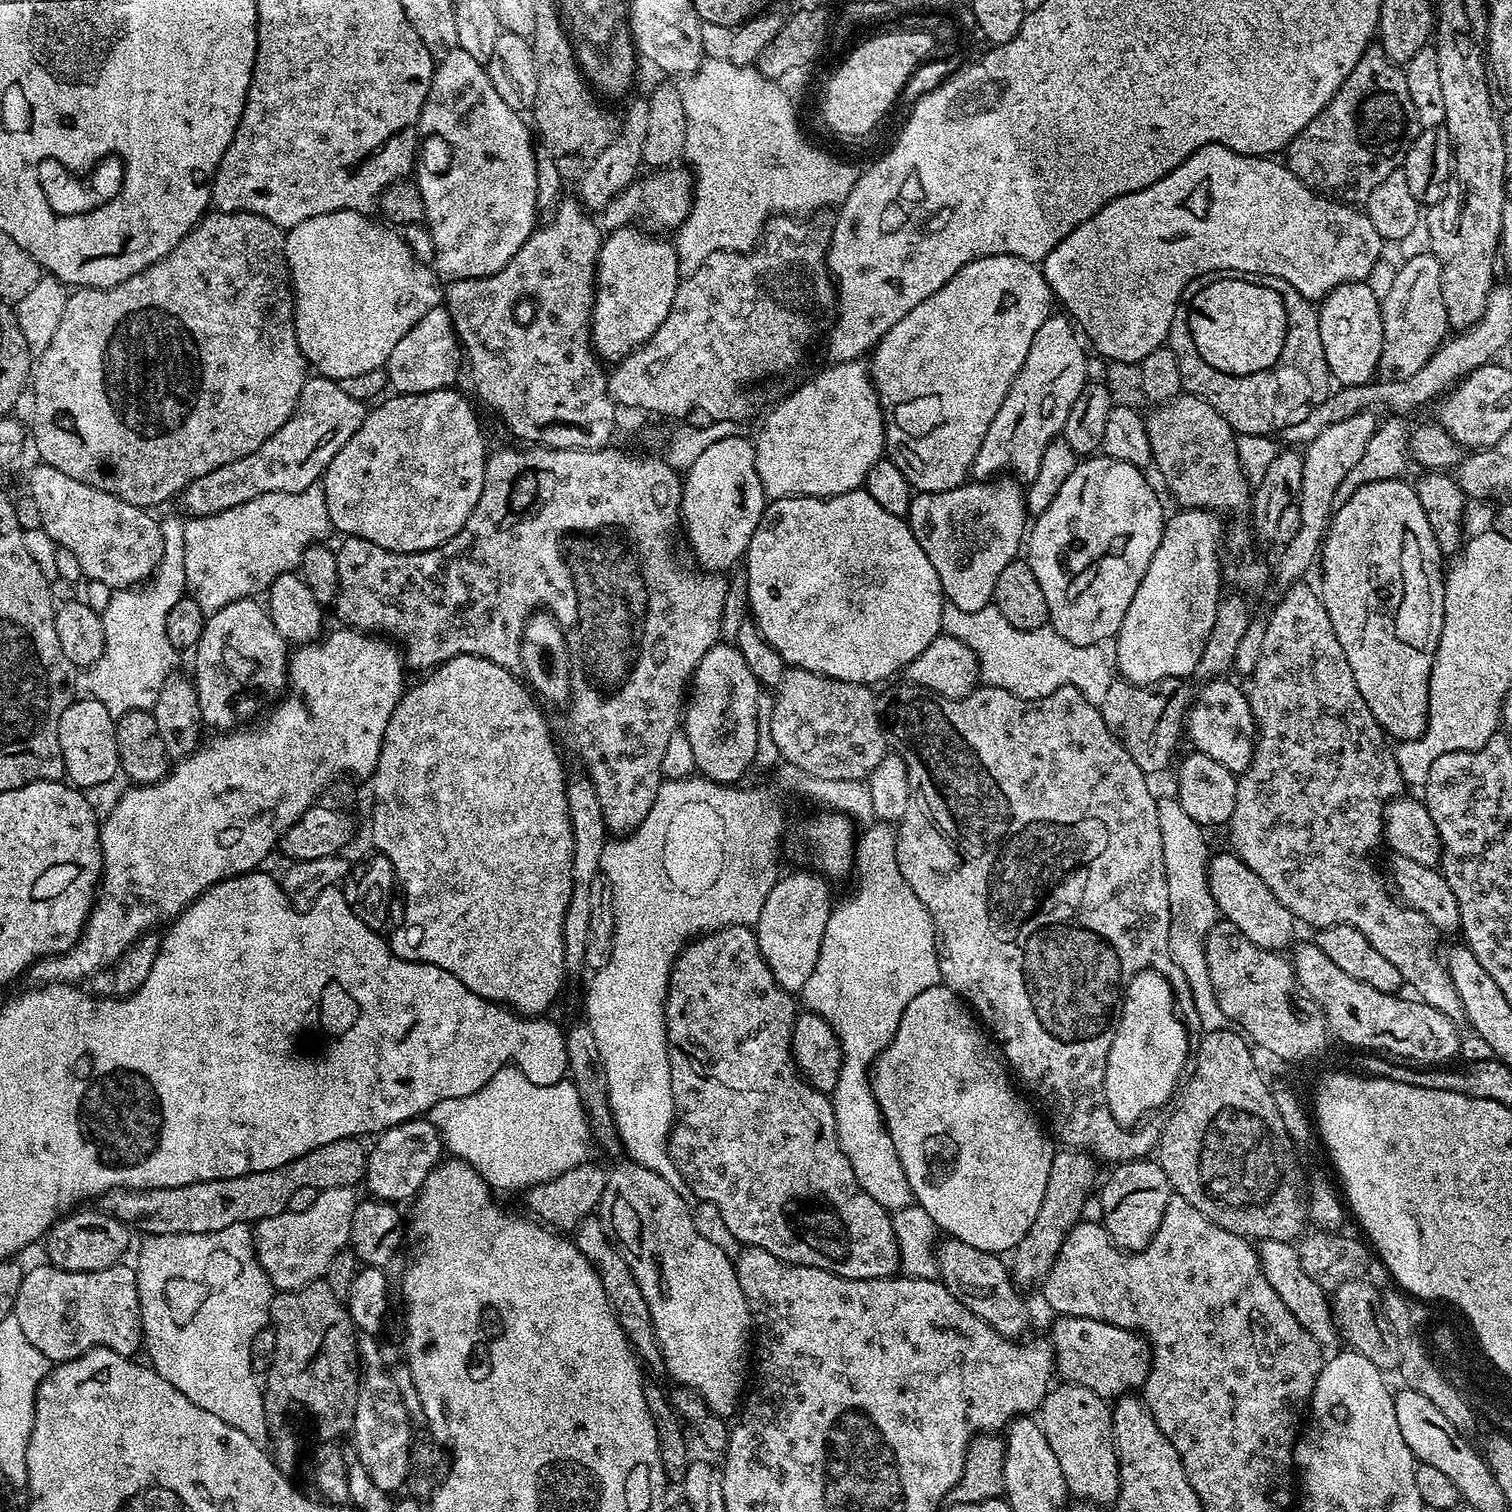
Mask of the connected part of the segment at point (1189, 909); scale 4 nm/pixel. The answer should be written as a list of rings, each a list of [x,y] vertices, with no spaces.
[[[1171,795],[1157,799],[1158,826],[1162,830],[1162,862],[1166,862],[1166,882],[1170,894],[1170,950],[1174,962],[1182,966],[1182,974],[1186,974],[1186,982],[1190,982],[1190,994],[1194,994],[1194,1006],[1198,1009],[1200,1026],[1204,1032],[1213,1032],[1229,1023],[1226,1014],[1222,1014],[1222,1006],[1210,982],[1210,970],[1206,970],[1206,954],[1204,953],[1204,937],[1212,929],[1218,919],[1216,903],[1210,894],[1208,885],[1208,861],[1210,851],[1204,841],[1205,829]]]

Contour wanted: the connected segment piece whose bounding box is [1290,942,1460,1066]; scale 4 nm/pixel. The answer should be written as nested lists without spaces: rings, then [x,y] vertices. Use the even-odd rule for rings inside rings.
[[[1314,942],[1298,944],[1291,949],[1290,963],[1306,994],[1310,994],[1324,1012],[1335,1039],[1337,1036],[1342,1043],[1360,1048],[1356,1050],[1379,1050],[1389,1057],[1420,1066],[1447,1065],[1451,1061],[1448,1059],[1459,1050],[1460,1036],[1456,1033],[1457,1021],[1453,1017],[1442,1014],[1442,1010],[1434,1010],[1434,1006],[1419,998],[1403,1000],[1403,995],[1374,990],[1374,986],[1350,978],[1350,974],[1330,962]]]

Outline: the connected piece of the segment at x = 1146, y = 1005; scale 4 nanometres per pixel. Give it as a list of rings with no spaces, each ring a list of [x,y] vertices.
[[[1152,969],[1135,973],[1127,981],[1122,994],[1121,1012],[1117,1019],[1114,1042],[1107,1054],[1106,1078],[1103,1080],[1107,1106],[1120,1127],[1131,1128],[1139,1125],[1146,1118],[1146,1113],[1164,1105],[1172,1094],[1175,1095],[1176,1084],[1187,1058],[1188,1061],[1190,1058],[1188,1039],[1190,1034],[1175,1008],[1171,981]]]

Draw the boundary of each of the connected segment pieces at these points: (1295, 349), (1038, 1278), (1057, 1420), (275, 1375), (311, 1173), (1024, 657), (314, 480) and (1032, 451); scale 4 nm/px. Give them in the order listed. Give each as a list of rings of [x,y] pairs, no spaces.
[[[1214,271],[1202,274],[1191,279],[1186,284],[1186,289],[1181,296],[1181,304],[1174,310],[1170,320],[1170,330],[1166,346],[1178,360],[1178,372],[1182,374],[1181,389],[1189,396],[1197,396],[1205,400],[1240,436],[1272,436],[1284,424],[1292,424],[1301,420],[1305,412],[1321,404],[1325,396],[1329,395],[1330,369],[1326,362],[1326,354],[1322,350],[1322,334],[1320,333],[1320,314],[1317,305],[1311,300],[1306,300],[1298,290],[1290,285],[1281,283],[1278,291],[1282,297],[1282,306],[1286,310],[1287,336],[1282,346],[1282,354],[1278,362],[1266,370],[1248,375],[1226,374],[1217,367],[1210,366],[1198,352],[1189,326],[1189,307],[1199,291],[1210,286],[1214,280],[1223,279],[1224,274]]]
[[[1079,1150],[1053,1151],[1050,1178],[1046,1182],[1042,1206],[1038,1206],[1038,1214],[1030,1230],[1026,1230],[1010,1256],[1012,1281],[1021,1289],[1027,1290],[1031,1284],[1039,1285],[1050,1274],[1062,1250],[1062,1242],[1066,1242],[1068,1231],[1081,1223],[1082,1206],[1086,1206],[1089,1196],[1097,1187],[1096,1167],[1097,1161],[1089,1153]]]
[[[1060,1382],[1049,1387],[1046,1398],[1040,1403],[1038,1423],[1046,1434],[1046,1442],[1050,1442],[1050,1450],[1054,1450],[1054,1458],[1058,1458],[1058,1466],[1062,1466],[1062,1478],[1066,1478],[1069,1493],[1080,1502],[1115,1505],[1120,1489],[1120,1463],[1116,1457],[1116,1439],[1112,1436],[1112,1408],[1109,1401],[1094,1394],[1094,1390],[1086,1390],[1086,1386]]]
[[[327,1279],[315,1280],[306,1286],[302,1286],[293,1292],[277,1291],[270,1302],[270,1310],[268,1311],[271,1327],[276,1329],[276,1345],[274,1346],[274,1362],[268,1368],[266,1379],[262,1384],[264,1393],[264,1413],[266,1414],[266,1422],[268,1423],[268,1440],[272,1444],[271,1451],[274,1453],[276,1464],[281,1470],[289,1470],[296,1464],[296,1455],[300,1452],[300,1432],[305,1432],[308,1436],[317,1436],[320,1440],[336,1440],[340,1435],[351,1433],[352,1423],[354,1422],[354,1414],[356,1413],[356,1399],[360,1393],[361,1373],[356,1372],[356,1360],[358,1364],[358,1333],[352,1324],[352,1319],[348,1313],[345,1301],[334,1294],[334,1290],[330,1290]]]
[[[342,1138],[334,1142],[326,1142],[326,1146],[318,1146],[318,1150],[310,1150],[302,1154],[302,1158],[294,1158],[294,1162],[286,1162],[286,1166],[278,1166],[274,1170],[247,1172],[234,1178],[218,1178],[206,1182],[194,1182],[190,1186],[177,1188],[115,1188],[99,1197],[98,1208],[101,1212],[109,1212],[123,1224],[138,1227],[148,1236],[165,1236],[166,1234],[210,1234],[214,1230],[226,1230],[226,1226],[235,1224],[255,1225],[258,1220],[274,1218],[288,1211],[291,1196],[302,1186],[314,1186],[317,1192],[325,1192],[331,1188],[356,1188],[363,1181],[368,1169],[368,1148],[359,1139]]]
[[[945,601],[940,625],[945,635],[958,638],[964,645],[970,646],[976,652],[981,681],[987,687],[1004,689],[1016,697],[1037,700],[1049,696],[1062,686],[1072,685],[1087,698],[1088,702],[1099,707],[1102,699],[1106,698],[1106,693],[1114,679],[1109,655],[1107,658],[1099,645],[1074,646],[1048,624],[1039,627],[1038,630],[1018,630],[1016,626],[1012,626],[1010,622],[1006,621],[1002,612],[993,604],[978,611],[964,611],[958,606],[954,606],[953,603]]]
[[[319,374],[309,375],[302,386],[296,409],[275,434],[266,438],[254,454],[246,454],[246,458],[238,458],[238,462],[218,466],[218,470],[210,470],[210,474],[190,482],[190,486],[180,493],[178,504],[188,511],[189,517],[209,516],[222,514],[222,510],[234,510],[234,506],[242,506],[242,502],[250,502],[262,494],[305,492],[310,486],[321,483],[334,454],[338,454],[338,450],[354,438],[365,415],[365,401],[350,398],[337,381],[327,380]]]
[[[1048,315],[1046,322],[1038,326],[1038,334],[1034,334],[1034,342],[1030,342],[1030,350],[1026,353],[1026,362],[1022,362],[1022,370],[1018,370],[1014,382],[1010,382],[1010,390],[1006,390],[1006,398],[1002,398],[1002,407],[994,414],[994,422],[990,422],[986,438],[982,438],[982,446],[978,446],[971,471],[977,481],[987,482],[999,477],[1007,473],[1004,472],[1007,468],[1017,481],[1033,480],[1046,446],[1063,433],[1074,401],[1089,383],[1088,360],[1080,345],[1081,337],[1078,332],[1076,337],[1073,321],[1067,315],[1056,315]]]

